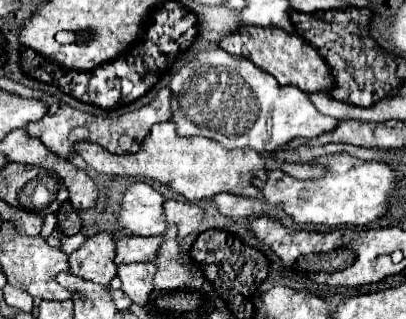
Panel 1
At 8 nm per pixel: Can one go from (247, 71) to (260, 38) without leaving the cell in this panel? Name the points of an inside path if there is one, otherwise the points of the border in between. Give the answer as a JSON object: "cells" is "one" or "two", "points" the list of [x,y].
{"cells":"two","points":[[219,47],[225,50],[225,52],[229,52],[229,54],[253,61],[253,64],[272,74],[280,85],[291,85],[300,88]]}

